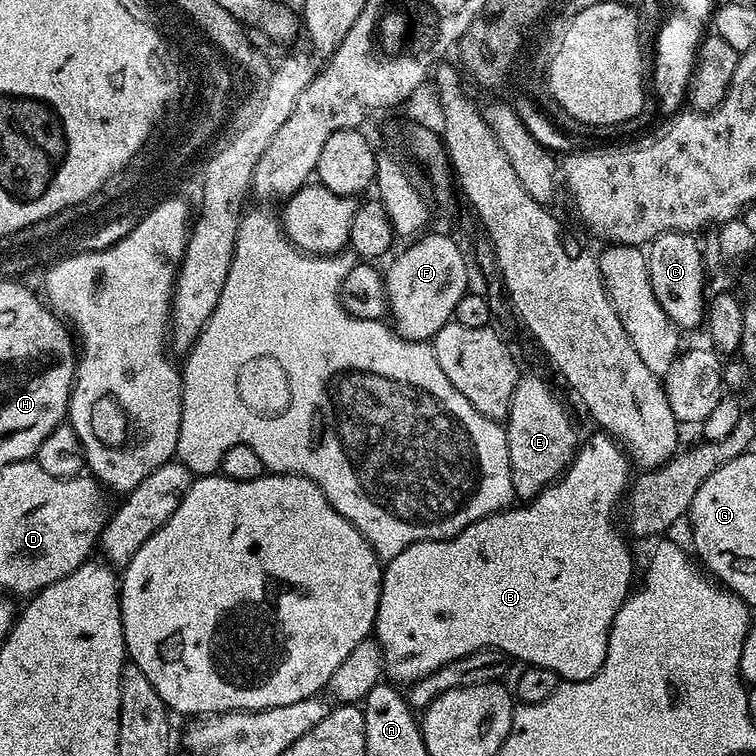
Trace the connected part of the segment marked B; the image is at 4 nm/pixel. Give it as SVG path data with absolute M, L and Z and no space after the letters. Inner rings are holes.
M595 435L590 437L585 444L583 441L577 447L576 457L572 459L571 466L549 488L543 488L534 499L521 503L519 506L509 506L490 514L486 518L466 526L458 535L451 536L448 540L414 542L410 546L406 546L406 550L402 550L400 556L395 556L393 560L389 560L383 565L384 577L380 583L374 639L380 646L383 656L383 671L389 681L415 682L434 674L434 670L446 666L446 662L454 662L454 658L462 658L469 656L471 652L485 650L502 652L513 661L521 660L521 665L524 666L554 670L554 674L564 682L588 680L594 674L598 674L598 670L606 658L606 646L614 622L614 614L618 614L618 610L628 599L633 591L634 583L632 584L632 552L628 549L627 542L624 541L625 533L623 531L620 533L616 529L615 520L616 514L618 516L615 508L621 507L630 487L630 475L628 476L630 461L625 456L624 449L611 436Z

